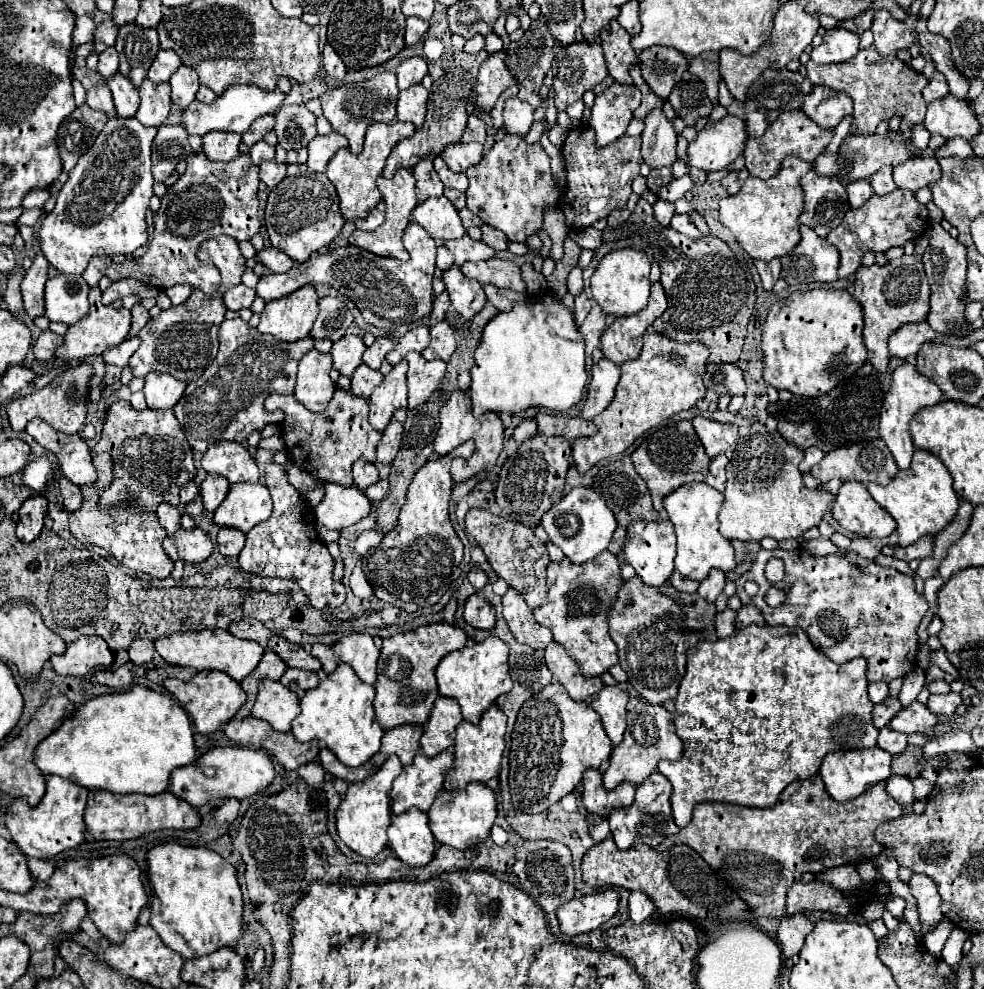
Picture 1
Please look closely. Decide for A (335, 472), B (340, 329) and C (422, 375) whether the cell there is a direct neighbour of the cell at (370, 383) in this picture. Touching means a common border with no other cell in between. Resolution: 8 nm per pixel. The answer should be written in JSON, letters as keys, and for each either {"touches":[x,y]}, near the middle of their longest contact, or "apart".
{"A":{"touches":[357,395]},"B":"apart","C":"apart"}

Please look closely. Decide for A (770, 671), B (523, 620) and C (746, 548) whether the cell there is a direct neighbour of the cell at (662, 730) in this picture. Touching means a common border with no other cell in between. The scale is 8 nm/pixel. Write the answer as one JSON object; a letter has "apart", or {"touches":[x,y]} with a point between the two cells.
{"A":{"touches":[678,740]},"B":"apart","C":"apart"}

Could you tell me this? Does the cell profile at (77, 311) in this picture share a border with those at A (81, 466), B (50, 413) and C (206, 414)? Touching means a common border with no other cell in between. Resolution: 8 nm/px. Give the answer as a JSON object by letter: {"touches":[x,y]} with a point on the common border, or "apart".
{"A":"apart","B":"apart","C":"apart"}

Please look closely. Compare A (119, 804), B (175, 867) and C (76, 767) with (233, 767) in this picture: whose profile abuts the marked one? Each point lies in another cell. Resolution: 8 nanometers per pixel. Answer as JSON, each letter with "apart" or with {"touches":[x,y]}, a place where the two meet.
{"A":{"touches":[183,799]},"B":"apart","C":{"touches":[179,767]}}

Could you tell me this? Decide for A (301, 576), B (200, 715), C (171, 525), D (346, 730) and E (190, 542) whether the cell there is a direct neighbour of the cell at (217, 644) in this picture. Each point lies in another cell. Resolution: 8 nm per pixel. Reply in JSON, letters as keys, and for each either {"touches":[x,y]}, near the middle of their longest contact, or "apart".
{"A":"apart","B":{"touches":[222,672]},"C":"apart","D":"apart","E":"apart"}

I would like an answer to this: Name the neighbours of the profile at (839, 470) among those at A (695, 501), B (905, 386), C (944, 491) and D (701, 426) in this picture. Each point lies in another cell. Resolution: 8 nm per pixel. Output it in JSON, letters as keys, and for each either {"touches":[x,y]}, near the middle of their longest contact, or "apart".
{"A":"apart","B":{"touches":[890,452]},"C":{"touches":[883,484]},"D":"apart"}

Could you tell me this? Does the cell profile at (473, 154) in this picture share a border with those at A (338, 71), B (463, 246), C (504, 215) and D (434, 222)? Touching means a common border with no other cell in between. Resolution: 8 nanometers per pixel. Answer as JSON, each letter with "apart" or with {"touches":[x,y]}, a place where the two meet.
{"A":"apart","B":"apart","C":{"touches":[476,163]},"D":"apart"}

